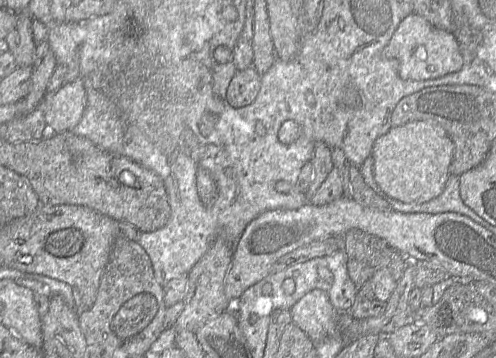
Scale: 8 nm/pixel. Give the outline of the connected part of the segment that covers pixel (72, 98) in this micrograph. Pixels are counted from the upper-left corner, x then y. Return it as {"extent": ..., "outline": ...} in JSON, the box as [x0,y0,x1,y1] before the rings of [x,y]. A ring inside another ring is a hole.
{"extent":[41,78,86,133],"outline":[[[81,78],[65,82],[53,95],[46,93],[41,108],[48,127],[56,133],[71,131],[81,120],[86,108],[86,91]]]}

